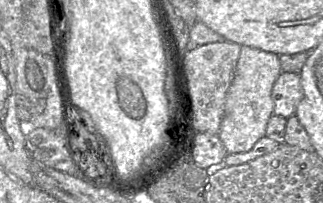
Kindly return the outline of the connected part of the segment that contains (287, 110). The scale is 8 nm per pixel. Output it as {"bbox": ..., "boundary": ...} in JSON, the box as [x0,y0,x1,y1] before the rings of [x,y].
{"bbox":[271,71,302,118],"boundary":[[[281,71],[271,91],[273,114],[289,118],[295,114],[302,96],[300,74]]]}

